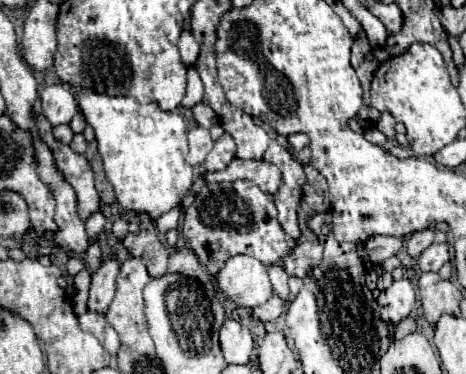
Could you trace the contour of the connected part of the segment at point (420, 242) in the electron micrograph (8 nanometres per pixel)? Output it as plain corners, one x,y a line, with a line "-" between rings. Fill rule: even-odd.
431,228
411,234
409,240
407,240
407,252
409,252
409,256
411,256
411,258
417,258
427,246
433,244
433,236
435,236
435,234
433,234

